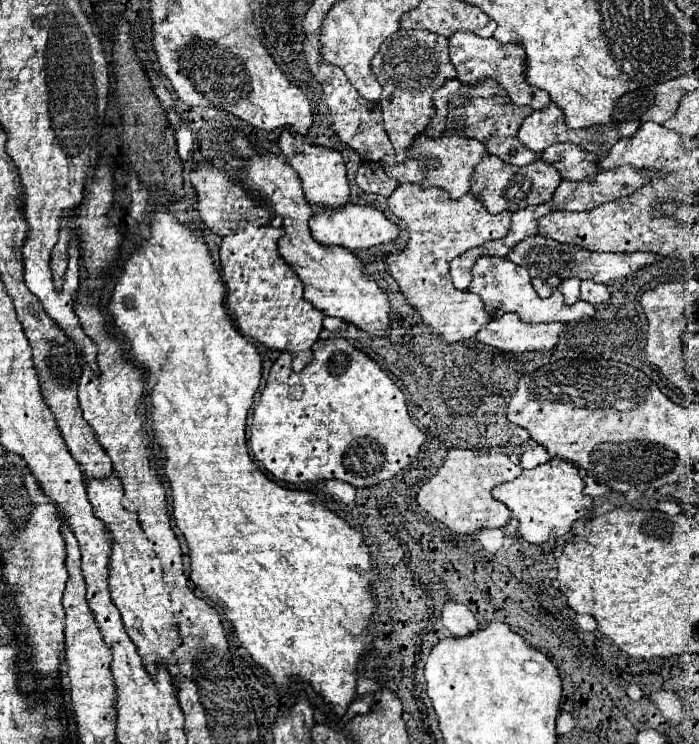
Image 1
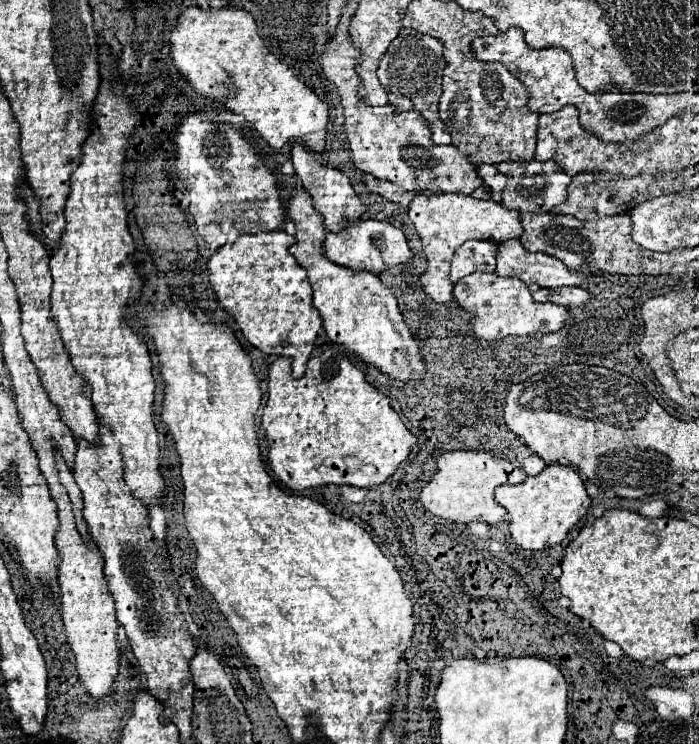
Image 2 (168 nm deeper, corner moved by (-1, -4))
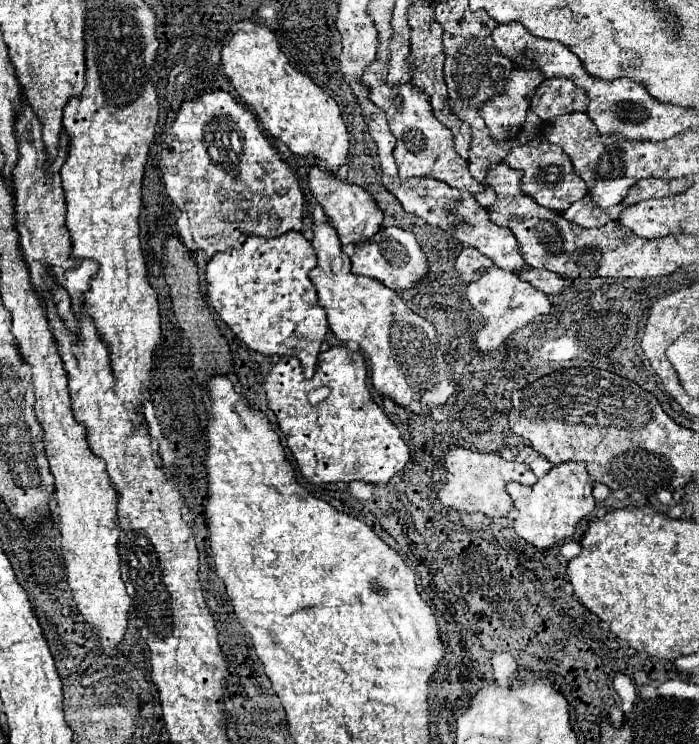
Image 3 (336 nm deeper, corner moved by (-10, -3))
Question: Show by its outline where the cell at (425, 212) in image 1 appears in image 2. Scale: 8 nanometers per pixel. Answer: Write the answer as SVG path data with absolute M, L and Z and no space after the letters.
M417 194L407 210L407 216L415 230L421 236L423 252L427 256L427 268L419 276L419 282L423 286L423 292L437 304L443 304L451 308L455 302L453 298L453 282L449 280L449 262L455 254L455 250L475 238L475 240L493 240L493 242L507 242L521 236L521 224L519 224L519 212L503 208L499 202L493 200L479 200L473 196L463 194Z

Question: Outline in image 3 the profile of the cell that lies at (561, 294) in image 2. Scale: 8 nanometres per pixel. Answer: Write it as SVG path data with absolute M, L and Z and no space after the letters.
M524 269L518 273L518 277L522 281L528 281L530 285L534 285L538 291L546 293L546 295L552 295L552 293L560 293L562 289L566 289L566 279L562 279L560 275L552 273L552 271L546 271L546 269Z

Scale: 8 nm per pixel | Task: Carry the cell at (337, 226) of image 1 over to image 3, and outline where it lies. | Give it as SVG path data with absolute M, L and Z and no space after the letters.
M382 227L378 237L364 241L364 243L352 243L352 245L342 247L344 253L350 257L351 271L354 275L374 277L380 283L384 283L386 287L394 289L396 293L404 293L406 289L414 287L428 273L426 255L422 253L416 237L398 227Z

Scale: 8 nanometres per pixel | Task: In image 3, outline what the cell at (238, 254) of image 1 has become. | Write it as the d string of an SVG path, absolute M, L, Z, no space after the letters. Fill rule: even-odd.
M298 231L276 237L242 235L232 249L220 252L224 253L217 251L208 261L204 275L206 295L220 319L252 351L278 355L276 351L281 350L279 356L292 356L302 361L304 375L310 379L328 331L326 311L318 305L316 289L308 277L316 267L312 243ZM278 335L285 337L278 339ZM278 345L281 345L280 349Z

